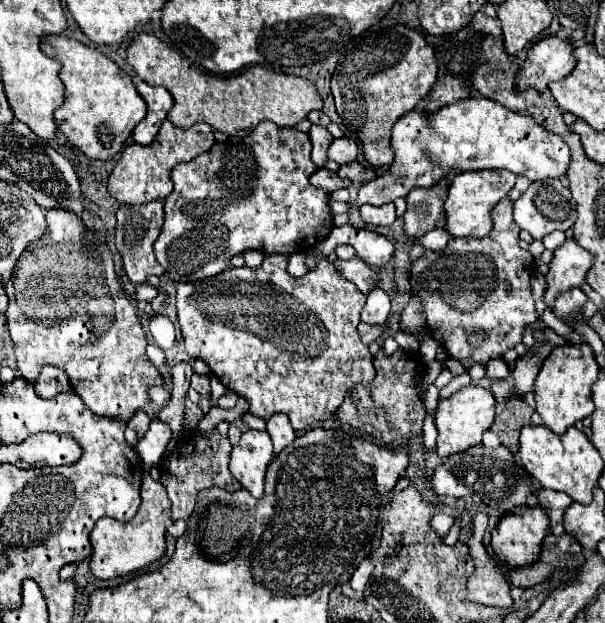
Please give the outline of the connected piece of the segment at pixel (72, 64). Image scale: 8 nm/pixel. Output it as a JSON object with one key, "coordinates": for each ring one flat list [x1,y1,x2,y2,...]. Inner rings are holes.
{"coordinates":[[63,34,45,36,41,42,41,50,63,64,59,76,65,84,65,100,55,110,59,130,69,138,73,146,77,146,89,158,113,158,123,148,133,128,145,118,145,100,135,90,131,76,99,50,83,46,81,42,67,38],[103,122,111,124,113,128,113,144,109,148,105,148,97,138,97,126]]}

